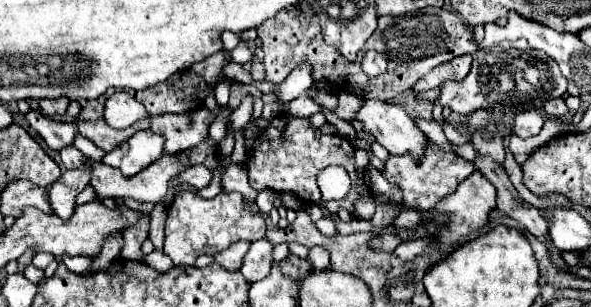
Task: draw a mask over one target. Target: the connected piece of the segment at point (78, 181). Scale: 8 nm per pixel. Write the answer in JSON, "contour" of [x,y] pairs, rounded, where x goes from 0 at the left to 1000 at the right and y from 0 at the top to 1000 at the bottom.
{"contour":[[[144,515],[140,544],[110,557],[100,577],[100,590],[93,590],[86,609],[80,609],[80,629],[83,629],[83,655],[90,668],[90,687],[103,713],[117,713],[124,700],[124,687],[130,674],[127,668],[127,642],[151,603],[154,537],[157,537],[157,524]]]}

